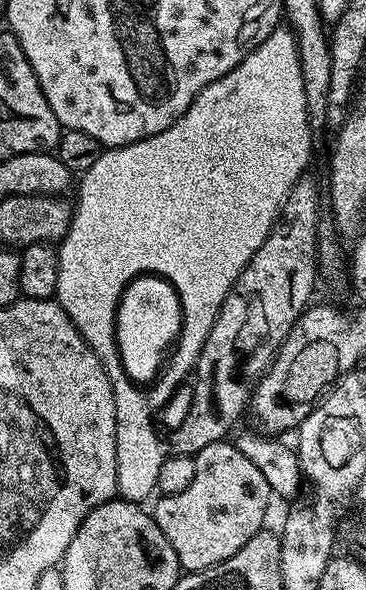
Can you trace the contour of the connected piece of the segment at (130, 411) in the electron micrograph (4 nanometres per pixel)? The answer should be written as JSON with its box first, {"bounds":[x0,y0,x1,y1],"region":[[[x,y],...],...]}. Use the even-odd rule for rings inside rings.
{"bounds":[55,25,313,504],"region":[[[280,25],[273,33],[269,33],[269,37],[265,37],[265,41],[261,45],[257,45],[244,57],[241,65],[237,65],[232,71],[225,73],[225,77],[213,81],[213,85],[201,89],[201,93],[191,102],[189,109],[185,109],[185,113],[181,117],[177,117],[177,121],[173,121],[173,125],[169,125],[169,129],[124,147],[106,148],[103,155],[97,157],[93,169],[82,172],[80,179],[83,180],[80,183],[78,180],[77,183],[79,207],[77,203],[67,234],[63,236],[57,247],[59,268],[57,269],[55,299],[61,305],[61,309],[65,309],[69,321],[73,321],[73,325],[79,330],[83,340],[93,349],[93,353],[97,353],[97,361],[101,361],[101,365],[107,370],[107,376],[113,385],[113,397],[117,409],[117,481],[115,489],[118,498],[125,499],[129,503],[142,504],[143,499],[149,498],[148,500],[150,500],[156,494],[157,476],[161,473],[161,465],[165,458],[165,443],[159,440],[159,435],[155,432],[156,424],[148,420],[149,405],[151,402],[164,400],[164,396],[174,396],[179,382],[186,375],[188,378],[192,374],[195,363],[199,360],[201,349],[205,345],[205,337],[209,337],[209,329],[213,325],[225,297],[231,292],[231,286],[235,284],[237,277],[245,269],[245,265],[249,265],[253,253],[257,253],[257,249],[261,249],[265,237],[269,237],[269,229],[275,224],[275,219],[279,215],[279,210],[289,189],[293,189],[293,185],[299,182],[301,176],[306,172],[303,170],[306,169],[307,162],[311,159],[311,138],[313,138],[313,132],[311,126],[307,124],[305,87],[301,81],[301,61],[297,53],[295,35],[286,26]],[[143,267],[155,267],[155,271],[167,271],[167,275],[171,275],[171,279],[175,279],[175,283],[179,283],[179,291],[183,291],[183,304],[187,306],[187,335],[183,335],[183,347],[179,347],[177,354],[172,357],[171,371],[167,371],[166,378],[162,379],[150,398],[136,393],[129,386],[127,379],[119,371],[119,359],[115,359],[115,346],[111,344],[111,310],[115,308],[115,295],[119,295],[119,287],[123,287],[123,279],[127,279],[127,275],[135,275],[135,271],[143,271]]]}

